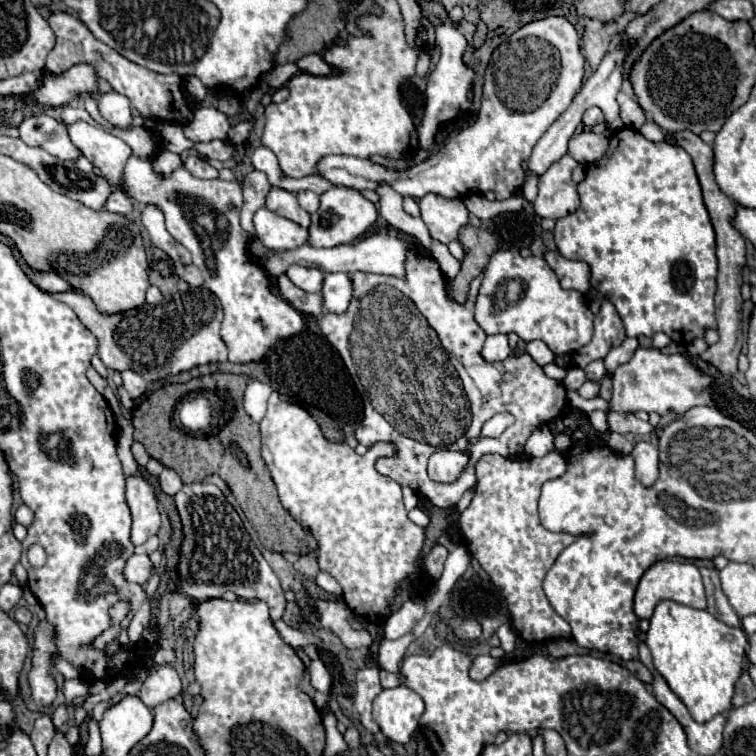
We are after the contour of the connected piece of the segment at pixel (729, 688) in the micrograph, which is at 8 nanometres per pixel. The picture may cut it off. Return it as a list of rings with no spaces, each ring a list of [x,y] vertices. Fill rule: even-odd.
[[[661,600],[649,620],[645,644],[651,650],[655,670],[667,680],[669,688],[681,698],[697,722],[707,722],[731,710],[733,686],[745,658],[747,634],[711,616],[707,610]]]

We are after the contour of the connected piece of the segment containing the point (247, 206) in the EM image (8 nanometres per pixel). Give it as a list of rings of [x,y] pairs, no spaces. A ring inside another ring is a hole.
[[[253,170],[253,172],[245,174],[241,186],[243,186],[243,198],[245,198],[245,204],[241,208],[241,226],[251,236],[255,236],[251,220],[253,220],[255,210],[265,204],[265,198],[267,198],[267,176],[263,172],[259,172],[259,170]]]

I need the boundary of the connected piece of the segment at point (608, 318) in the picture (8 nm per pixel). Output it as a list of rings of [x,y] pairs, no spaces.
[[[603,298],[601,312],[595,316],[595,332],[589,344],[579,348],[575,352],[575,362],[583,368],[593,360],[605,358],[605,354],[613,348],[619,346],[625,340],[625,328],[623,322],[615,310],[615,306]]]

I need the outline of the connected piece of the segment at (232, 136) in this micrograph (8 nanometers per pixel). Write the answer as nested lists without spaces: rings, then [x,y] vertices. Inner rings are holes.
[[[241,122],[237,126],[233,126],[227,134],[227,138],[233,142],[233,144],[241,144],[245,142],[245,138],[249,136],[249,130],[251,130],[251,122]]]

